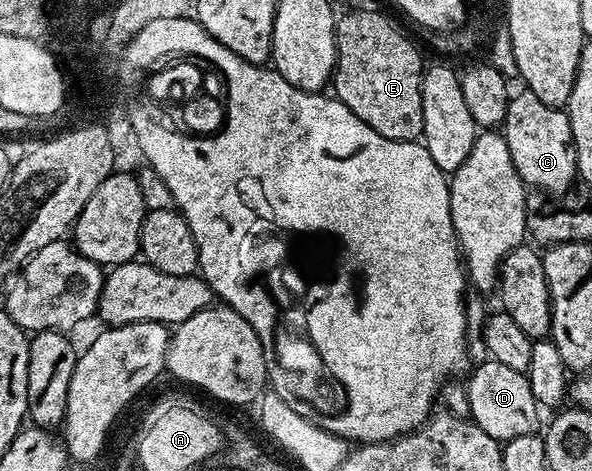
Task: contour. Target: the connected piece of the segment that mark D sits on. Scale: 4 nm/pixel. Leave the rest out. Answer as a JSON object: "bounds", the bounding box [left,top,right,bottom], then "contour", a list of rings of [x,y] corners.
{"bounds":[468,359,542,443],"contour":[[[491,359],[481,360],[477,365],[480,366],[471,370],[472,378],[468,381],[471,420],[482,427],[486,435],[501,443],[537,432],[541,428],[542,407],[534,399],[534,391],[530,391],[527,376]]]}

